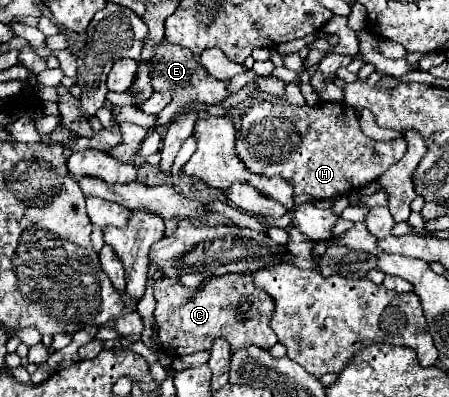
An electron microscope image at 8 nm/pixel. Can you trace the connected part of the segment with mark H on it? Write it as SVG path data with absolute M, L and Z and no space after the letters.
M256 102L244 112L236 140L236 154L250 172L280 176L294 186L294 194L312 194L318 200L360 190L396 164L404 152L404 140L376 142L364 136L356 110L344 102L320 102L318 106Z

